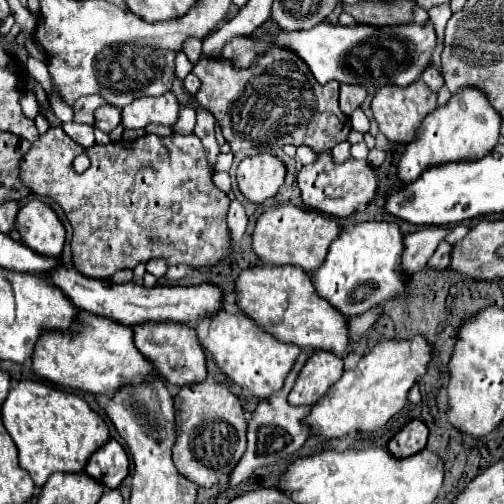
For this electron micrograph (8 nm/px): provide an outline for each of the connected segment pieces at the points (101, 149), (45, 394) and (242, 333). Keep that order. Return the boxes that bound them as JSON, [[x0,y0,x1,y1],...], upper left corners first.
[[20,127,232,279],[2,379,110,487],[204,311,300,399]]

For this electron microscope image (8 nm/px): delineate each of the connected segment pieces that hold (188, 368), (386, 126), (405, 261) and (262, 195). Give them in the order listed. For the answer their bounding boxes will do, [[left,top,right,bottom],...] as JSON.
[[132,323,206,387],[372,81,436,143],[400,227,450,277],[238,153,286,203]]

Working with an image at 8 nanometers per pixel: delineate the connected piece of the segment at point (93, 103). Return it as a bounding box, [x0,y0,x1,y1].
[72,95,104,125]

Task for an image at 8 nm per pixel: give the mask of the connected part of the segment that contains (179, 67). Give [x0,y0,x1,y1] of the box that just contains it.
[176,51,192,79]

